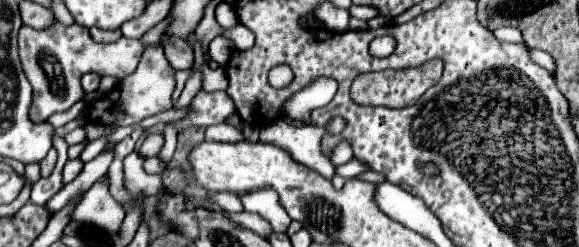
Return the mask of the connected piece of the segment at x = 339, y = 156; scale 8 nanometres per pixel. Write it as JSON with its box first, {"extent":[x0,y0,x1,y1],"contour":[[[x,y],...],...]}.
{"extent":[331,140,353,166],"contour":[[[347,140],[343,144],[337,144],[337,146],[339,148],[335,148],[335,152],[331,152],[331,162],[335,166],[345,164],[345,162],[349,162],[353,158],[353,150],[351,150],[351,144],[347,144]]]}

